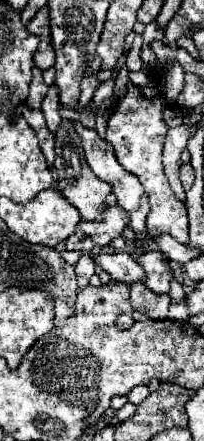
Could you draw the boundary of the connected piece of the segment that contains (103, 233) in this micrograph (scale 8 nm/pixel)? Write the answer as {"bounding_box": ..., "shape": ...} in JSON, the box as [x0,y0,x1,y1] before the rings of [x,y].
{"bounding_box":[77,205,127,247],"shape":[[[115,205],[115,207],[105,207],[103,221],[81,219],[77,225],[77,231],[89,235],[95,241],[95,245],[103,247],[103,245],[109,245],[115,237],[119,237],[123,227],[127,227],[127,213],[123,213],[123,209]]]}

